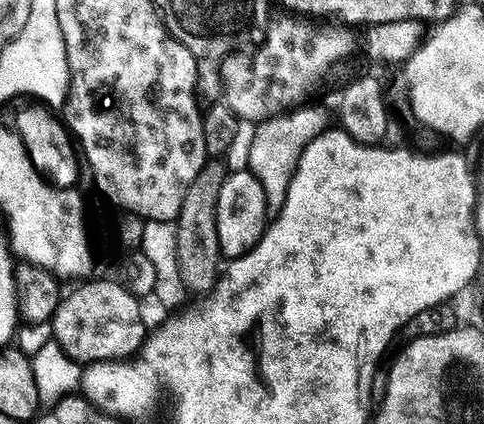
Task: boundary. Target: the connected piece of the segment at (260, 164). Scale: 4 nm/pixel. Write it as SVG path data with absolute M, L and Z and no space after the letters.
M295 108L285 114L278 114L276 117L267 118L255 125L255 130L248 146L248 169L260 180L264 188L266 210L269 215L277 214L283 206L284 198L287 195L288 184L296 172L296 164L308 148L317 134L327 129L328 122L318 110L306 110L307 108Z

